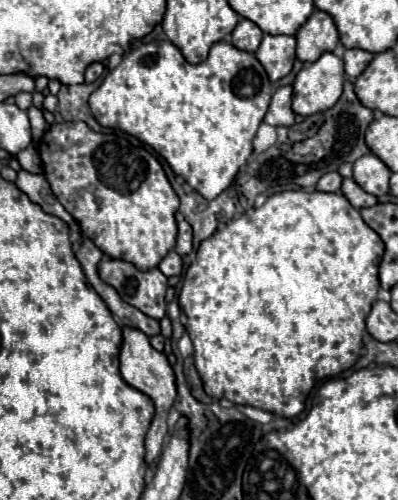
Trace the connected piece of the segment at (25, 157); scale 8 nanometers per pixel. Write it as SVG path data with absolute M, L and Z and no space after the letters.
M34 145L26 147L24 151L20 151L16 155L16 159L18 159L18 163L20 163L20 167L24 171L28 171L32 175L40 175L42 173L42 159L38 157L38 151L34 149Z

